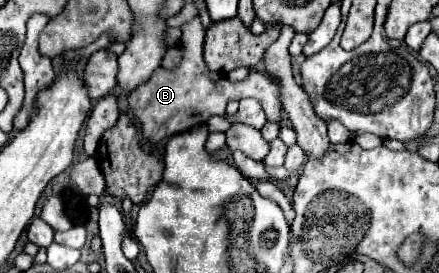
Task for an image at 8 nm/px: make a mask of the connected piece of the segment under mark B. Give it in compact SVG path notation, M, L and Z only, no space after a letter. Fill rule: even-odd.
M195 16L191 22L183 24L183 60L175 72L169 70L155 70L151 78L129 94L129 106L137 120L141 122L141 132L147 140L159 142L165 136L173 136L175 132L189 130L193 126L203 124L209 116L225 114L225 106L229 100L241 98L257 98L263 106L281 106L279 102L279 86L277 82L261 72L251 72L245 82L229 82L225 76L207 70L203 62L203 38L205 28L201 26L199 18Z

